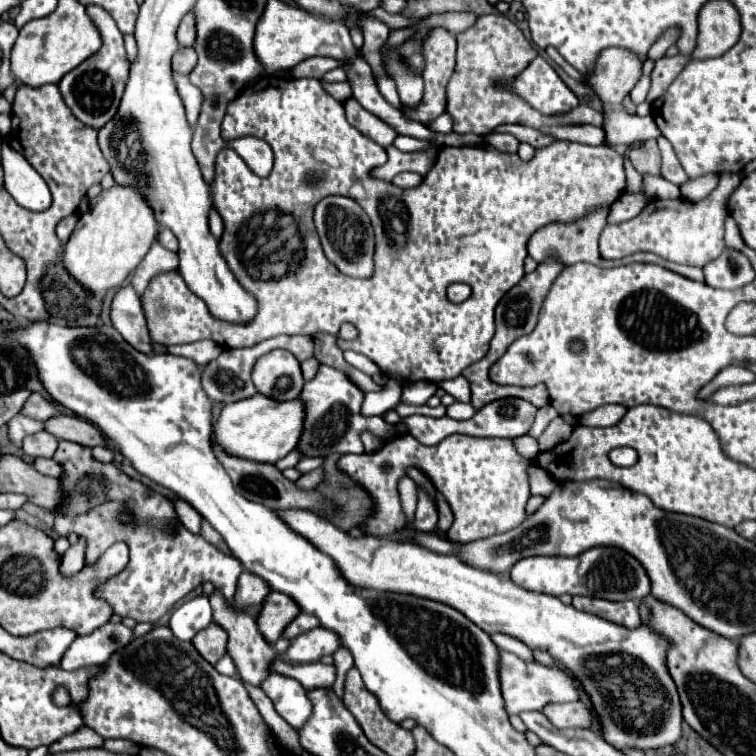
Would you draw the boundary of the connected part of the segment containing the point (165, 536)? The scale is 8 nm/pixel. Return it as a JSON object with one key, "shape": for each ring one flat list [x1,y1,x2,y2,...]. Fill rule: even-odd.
{"shape":[[101,463,101,469,109,469,109,479,87,475,73,485,69,477,61,477,61,487,67,491,67,495,71,495,71,499,67,499,67,511,63,511,63,507,53,511,53,529,59,537,75,533,85,539,87,565,97,563,113,543,127,543,129,565,119,575,103,581,95,589,95,595,105,599,113,613,131,617,137,623,155,623,177,601,181,601,187,593,205,581,211,581,227,599,235,595,235,585,243,571,239,559,225,555,203,537,189,533,179,521,173,501,169,501,165,495,151,495,151,491,141,481,133,481,113,463],[121,515,135,515,135,519,131,519,131,523,123,523],[169,521,171,527,163,527,163,523]]}

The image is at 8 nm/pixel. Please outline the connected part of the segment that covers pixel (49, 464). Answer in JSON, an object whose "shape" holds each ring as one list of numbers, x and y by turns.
{"shape":[[35,459,33,461,33,467,43,473,43,475,49,475,49,477,59,477,61,475,61,467,59,463,55,463,53,459]]}

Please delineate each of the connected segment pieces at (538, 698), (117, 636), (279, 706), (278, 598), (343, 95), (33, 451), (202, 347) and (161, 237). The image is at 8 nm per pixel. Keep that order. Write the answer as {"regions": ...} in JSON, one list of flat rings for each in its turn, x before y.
{"regions":[[[501,653,501,691,505,697,505,711,509,715,521,711,541,711,547,703,565,703,579,699,575,679,566,671,543,667,541,663,525,663,513,653]],[[105,623,97,627,91,635,77,637,75,643,67,649,61,659,61,667,65,671,77,671,81,667,101,665,109,659,109,655,121,647,125,647,133,639,131,629,121,623]],[[273,673,263,681,261,689,273,701,275,711,295,729,303,727,303,723,307,723,307,719,311,717,313,707,311,707,311,699,307,699,309,691,295,679]],[[271,591,261,605,261,611,257,615,257,625,267,643,275,645,287,623,291,623,291,619,295,619,297,615,299,607,295,605,295,601,291,601,291,597]],[[325,83,323,89,327,89,341,103,345,103,351,97,351,91,349,91,349,85,347,83]],[[39,431,35,435,25,437,23,441,23,453,27,453,29,457,53,457,53,453,57,451,57,439,53,435,49,435,47,431]],[[197,341,191,345,171,345,171,353,185,355,197,361,199,367,203,367,207,361,213,361,223,349,215,341]],[[159,229,157,241,159,241,165,249,169,249,169,251,177,251,177,239,175,239,175,235,173,235,169,229]]]}

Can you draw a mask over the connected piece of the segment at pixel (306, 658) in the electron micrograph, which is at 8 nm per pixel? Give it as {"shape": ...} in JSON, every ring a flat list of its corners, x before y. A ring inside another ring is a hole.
{"shape":[[317,627,295,637,289,649,279,657,291,665,305,665,319,661,323,655,333,655,337,647,339,647,337,635,333,631]]}

